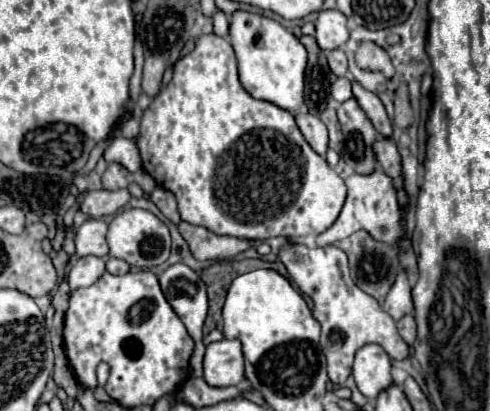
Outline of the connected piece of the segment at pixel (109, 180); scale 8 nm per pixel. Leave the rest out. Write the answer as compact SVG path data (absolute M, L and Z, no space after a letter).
M109 164L103 174L103 188L105 190L127 188L131 182L133 182L133 174L121 164Z

